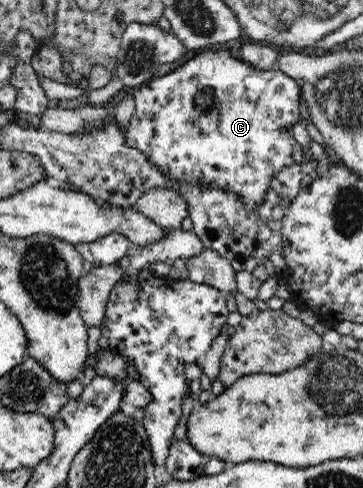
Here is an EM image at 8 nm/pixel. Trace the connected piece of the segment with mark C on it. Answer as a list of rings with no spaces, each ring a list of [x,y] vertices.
[[[223,49],[219,51],[205,51],[189,59],[187,63],[175,69],[170,74],[136,87],[134,90],[136,108],[125,129],[126,140],[130,146],[145,151],[145,153],[149,155],[149,159],[151,159],[155,165],[159,165],[163,171],[167,171],[171,177],[190,183],[202,182],[202,184],[209,189],[232,192],[236,194],[237,197],[239,197],[239,201],[247,207],[247,211],[257,211],[266,202],[271,180],[273,180],[283,168],[289,168],[289,166],[292,167],[295,164],[299,165],[301,162],[306,162],[306,154],[303,153],[304,148],[297,143],[292,130],[295,125],[301,124],[301,117],[299,116],[300,84],[293,79],[289,79],[289,76],[285,75],[285,73],[277,68],[268,70],[268,72],[259,72],[259,70],[253,69],[253,67],[247,65],[247,63],[243,63],[242,60],[236,58],[236,56],[232,56],[232,54],[233,52],[228,50],[223,51]]]

